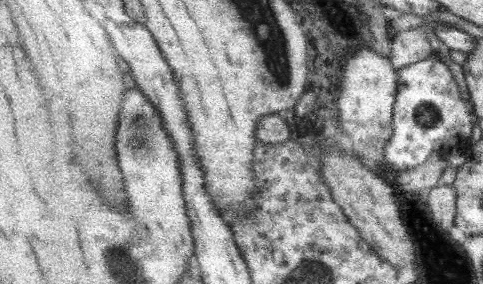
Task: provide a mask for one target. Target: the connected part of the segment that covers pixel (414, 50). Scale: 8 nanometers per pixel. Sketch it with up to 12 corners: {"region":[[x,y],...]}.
{"region":[[415,27],[392,40],[398,69],[432,57],[430,30]]}

